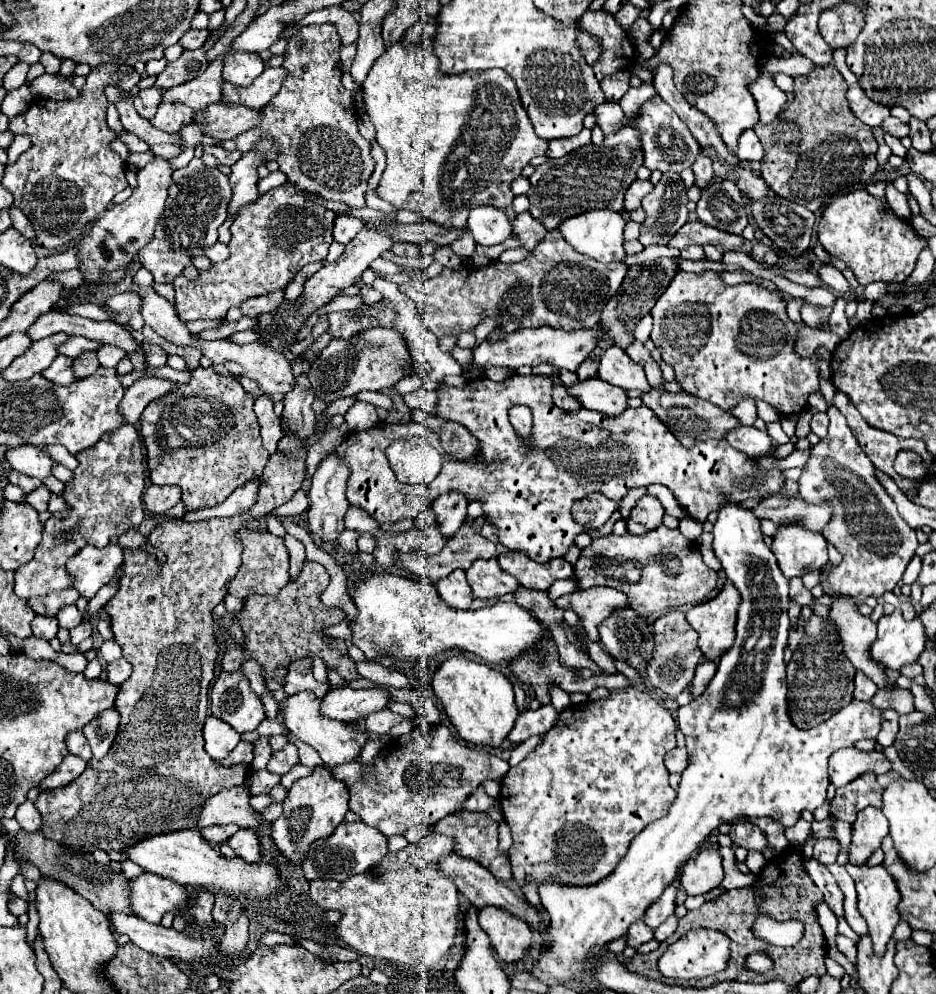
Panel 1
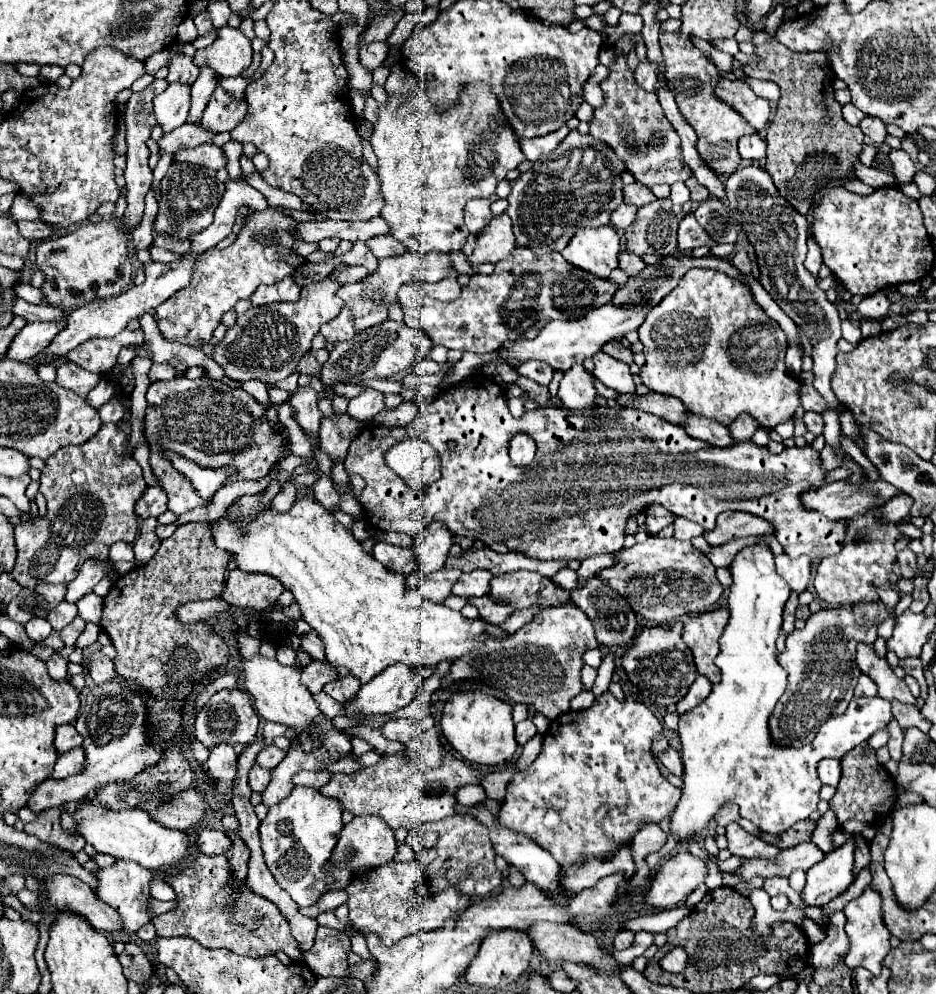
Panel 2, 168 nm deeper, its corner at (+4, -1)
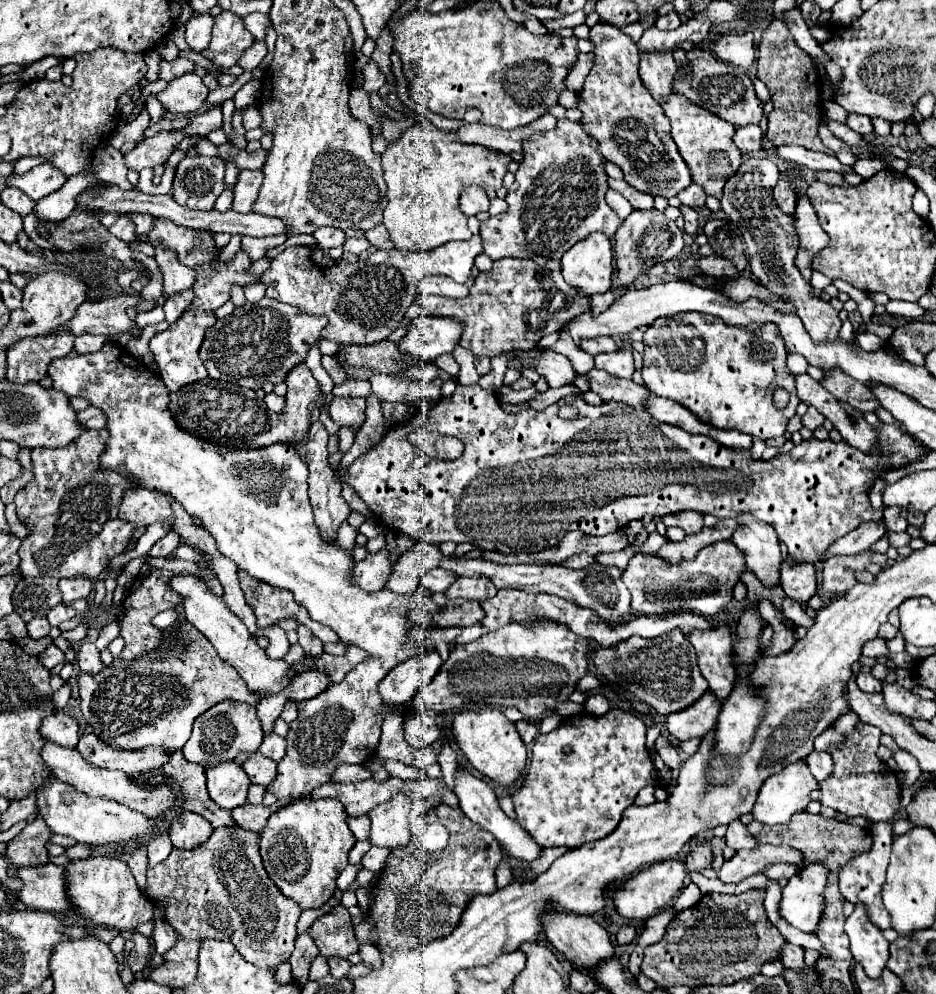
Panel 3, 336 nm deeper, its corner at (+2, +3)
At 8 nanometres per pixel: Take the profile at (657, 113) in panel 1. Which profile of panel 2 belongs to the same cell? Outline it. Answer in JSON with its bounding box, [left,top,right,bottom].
[589,54,691,186]

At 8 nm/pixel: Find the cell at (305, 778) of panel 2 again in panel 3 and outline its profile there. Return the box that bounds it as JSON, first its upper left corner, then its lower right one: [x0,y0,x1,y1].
[333,764,371,782]

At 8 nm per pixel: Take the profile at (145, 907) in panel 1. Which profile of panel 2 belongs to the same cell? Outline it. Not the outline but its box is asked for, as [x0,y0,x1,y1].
[95,860,155,932]

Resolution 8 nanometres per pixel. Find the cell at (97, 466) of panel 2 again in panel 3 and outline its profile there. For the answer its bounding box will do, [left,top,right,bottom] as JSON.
[15,430,135,582]

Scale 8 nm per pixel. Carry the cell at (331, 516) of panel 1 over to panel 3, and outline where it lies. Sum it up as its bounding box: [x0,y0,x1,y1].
[329,398,365,428]

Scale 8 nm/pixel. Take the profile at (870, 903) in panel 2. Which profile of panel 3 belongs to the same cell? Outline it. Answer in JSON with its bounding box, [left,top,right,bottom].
[845,904,889,978]

